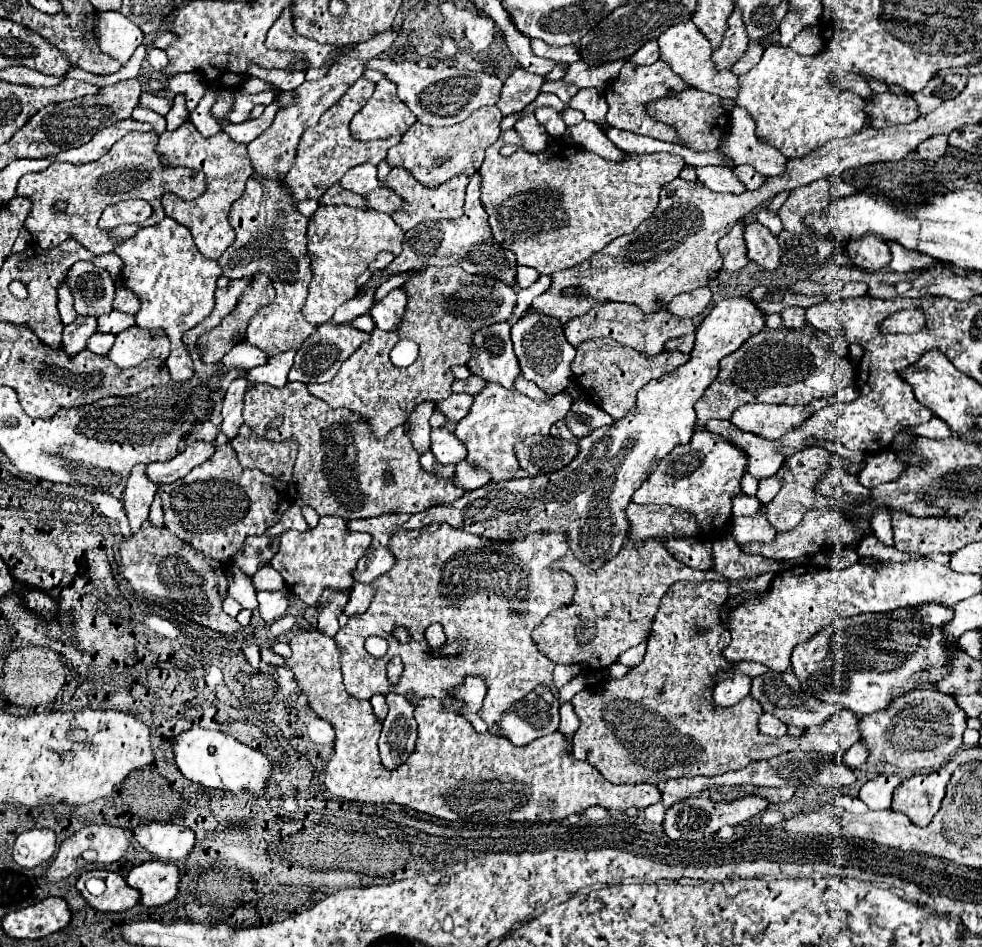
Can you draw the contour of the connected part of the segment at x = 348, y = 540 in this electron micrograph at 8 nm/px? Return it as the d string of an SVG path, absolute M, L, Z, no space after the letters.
M325 515L315 529L285 531L279 541L279 553L271 561L273 569L281 573L291 593L295 593L309 607L313 607L319 603L325 589L347 591L353 587L353 571L357 567L357 561L367 553L371 545L371 535L349 531L347 519Z

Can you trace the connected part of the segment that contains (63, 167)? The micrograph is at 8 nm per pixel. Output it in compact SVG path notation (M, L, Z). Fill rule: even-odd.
M131 131L121 141L117 141L105 157L97 161L83 165L55 161L45 171L23 175L17 185L17 195L33 197L33 209L25 219L25 227L33 235L33 241L45 249L59 245L69 237L77 237L77 241L89 247L89 251L93 251L95 255L109 253L115 251L117 245L133 237L137 229L141 229L141 223L119 225L115 229L103 231L99 229L97 221L105 207L127 199L145 199L153 207L153 215L145 221L145 225L157 225L165 219L161 205L161 197L165 195L165 191L171 191L183 199L199 197L205 191L205 177L201 177L201 173L193 169L165 165L161 161L161 155L157 153L157 139L159 137L155 133ZM61 199L67 201L67 211L57 213L53 209L53 203Z

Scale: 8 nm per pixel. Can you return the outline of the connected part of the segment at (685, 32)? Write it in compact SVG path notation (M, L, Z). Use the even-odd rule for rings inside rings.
M693 21L669 27L665 33L659 35L657 41L659 41L659 59L665 61L683 81L687 81L687 85L697 87L697 89L707 91L707 93L715 93L721 97L735 99L737 77L731 71L715 71L713 69L713 63L711 63L713 47L707 41L707 37L693 25Z

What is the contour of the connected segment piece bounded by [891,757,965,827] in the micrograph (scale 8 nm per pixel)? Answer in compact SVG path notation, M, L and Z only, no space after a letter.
M953 757L943 769L927 773L927 775L913 775L905 779L893 791L893 811L905 813L915 825L929 825L933 815L937 813L941 799L945 797L945 787L953 775L953 771L965 761L965 757Z

